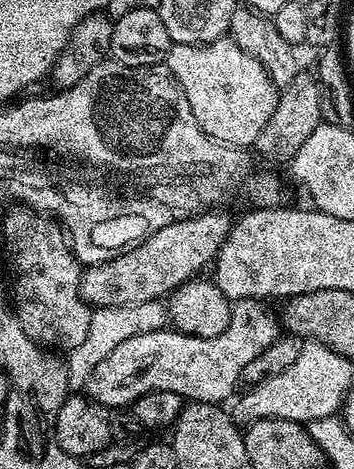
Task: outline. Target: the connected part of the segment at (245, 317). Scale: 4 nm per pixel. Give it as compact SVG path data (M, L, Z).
M254 297L234 302L231 322L221 335L194 337L191 333L180 333L174 327L133 335L117 344L93 368L85 386L86 396L108 407L130 406L132 401L154 389L173 391L187 401L214 405L230 402L240 388L245 366L281 335L280 318L276 314L274 317L263 305L266 304Z

